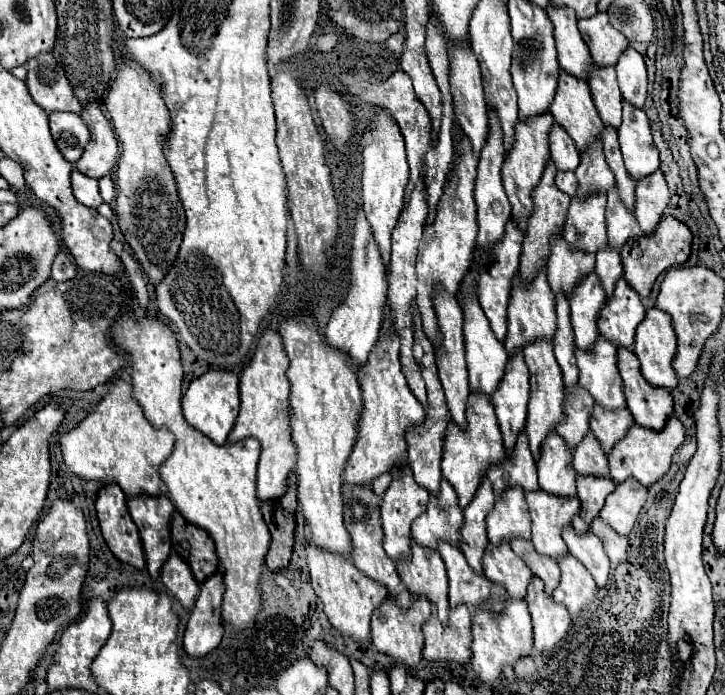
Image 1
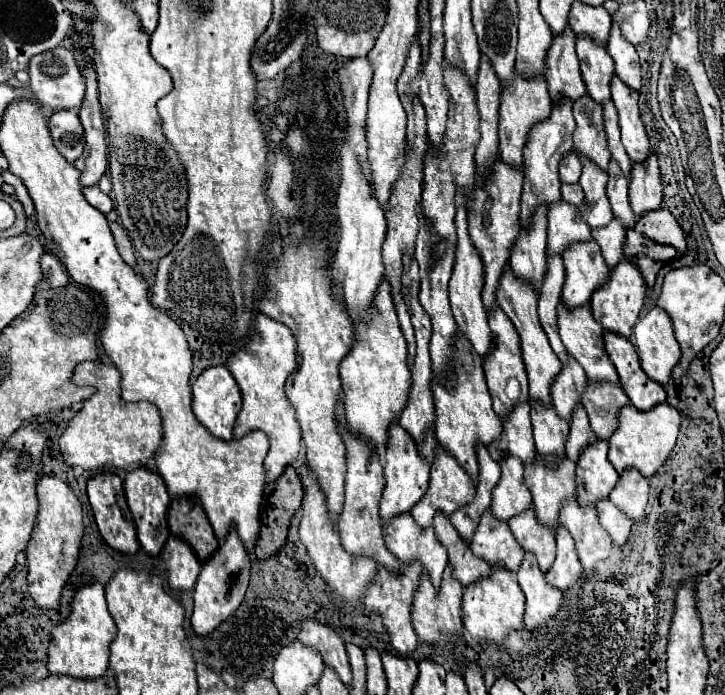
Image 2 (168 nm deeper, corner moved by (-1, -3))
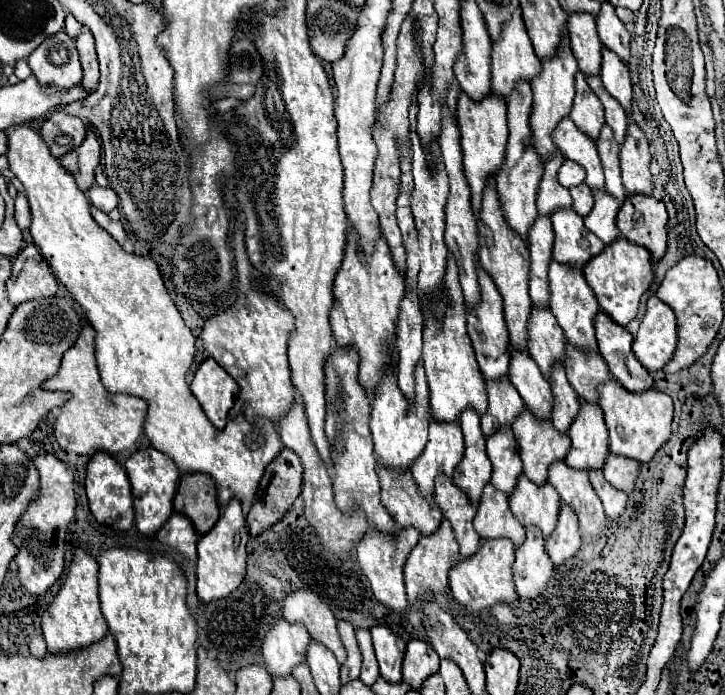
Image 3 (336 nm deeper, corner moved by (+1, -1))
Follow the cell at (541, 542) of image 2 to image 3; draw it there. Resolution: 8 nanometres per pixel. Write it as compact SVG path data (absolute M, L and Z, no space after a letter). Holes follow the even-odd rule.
M525 474L519 478L517 490L513 496L509 496L511 512L513 516L525 526L537 526L545 538L555 530L557 518L559 518L559 508L561 508L561 498L553 490L551 484L537 486L525 478Z

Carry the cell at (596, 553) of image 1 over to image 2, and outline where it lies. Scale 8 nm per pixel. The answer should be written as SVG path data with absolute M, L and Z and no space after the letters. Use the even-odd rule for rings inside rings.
M567 498L559 512L559 522L571 532L585 570L593 570L599 560L609 556L613 542L605 528L599 524L597 508L593 504L581 508L575 498Z

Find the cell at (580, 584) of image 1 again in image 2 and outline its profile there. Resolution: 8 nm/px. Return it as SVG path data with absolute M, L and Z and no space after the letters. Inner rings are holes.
M559 526L557 530L557 556L551 568L547 570L545 578L549 584L553 584L559 590L567 590L571 584L575 584L583 574L583 566L575 552L575 542L565 526Z

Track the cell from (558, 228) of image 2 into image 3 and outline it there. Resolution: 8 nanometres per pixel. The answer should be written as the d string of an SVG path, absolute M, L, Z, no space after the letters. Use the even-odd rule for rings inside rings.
M557 154L553 156L553 160L545 164L545 172L539 184L539 192L537 192L537 210L541 216L551 216L557 210L573 206L569 190L557 182L557 170L563 160L565 158Z

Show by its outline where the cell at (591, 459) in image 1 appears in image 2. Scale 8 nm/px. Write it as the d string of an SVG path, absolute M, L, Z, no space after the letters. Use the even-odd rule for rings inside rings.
M581 404L575 406L575 412L573 412L569 424L571 424L571 430L569 430L569 436L567 436L567 442L565 442L565 450L567 450L567 456L571 460L577 460L577 454L583 450L583 446L591 444L597 436L591 430L587 412Z

